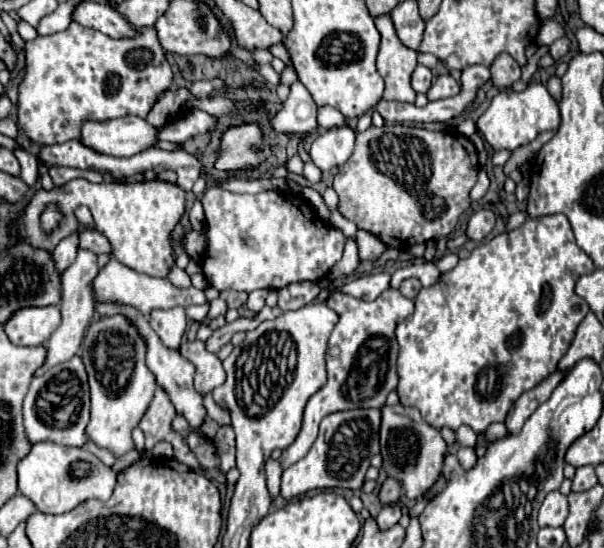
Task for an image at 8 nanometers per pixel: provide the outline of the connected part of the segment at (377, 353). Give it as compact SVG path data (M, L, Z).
M389 288L377 300L365 302L343 292L335 292L327 298L327 306L339 314L339 322L329 338L327 346L327 372L329 380L325 388L313 394L305 406L303 428L295 442L283 450L279 460L267 460L265 464L265 478L271 496L279 496L281 474L287 466L301 460L311 444L317 438L317 428L323 416L339 410L353 410L353 408L383 408L387 394L397 388L397 352L399 344L395 340L395 328L401 320L411 316L413 300L405 298L397 288Z

